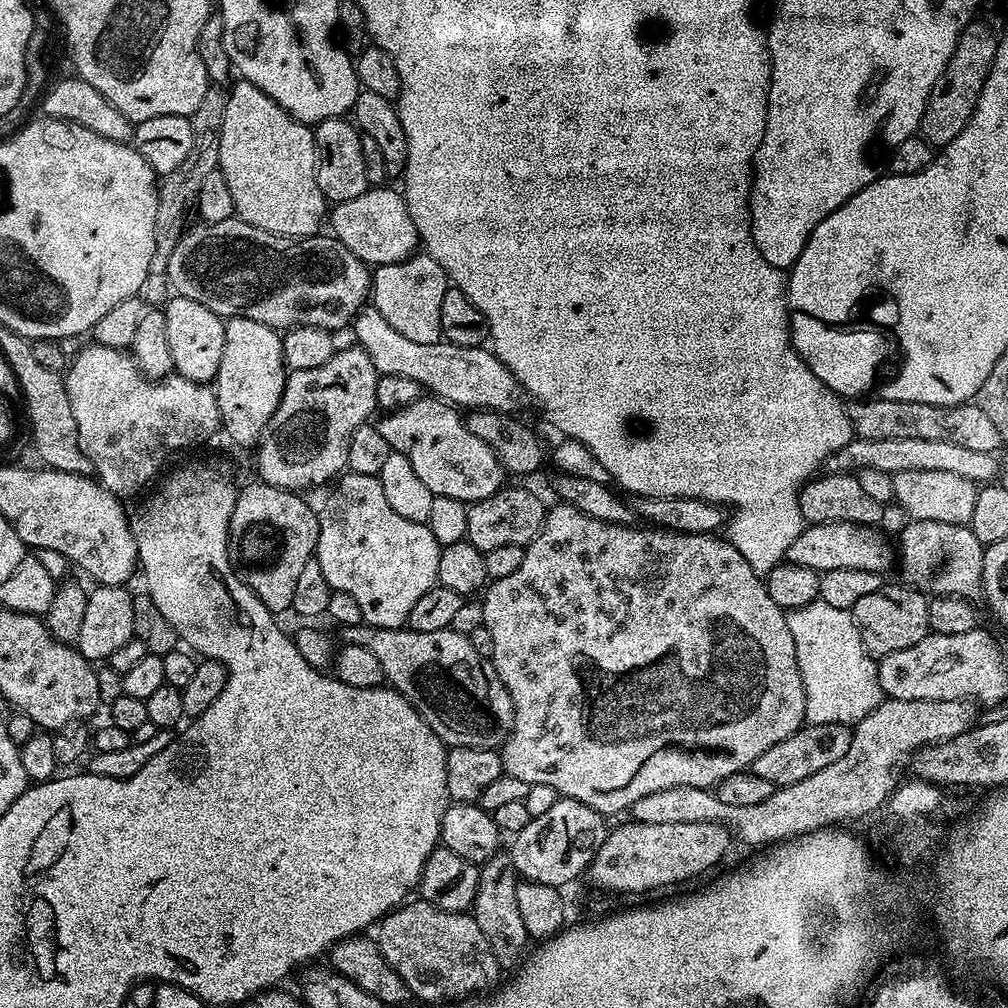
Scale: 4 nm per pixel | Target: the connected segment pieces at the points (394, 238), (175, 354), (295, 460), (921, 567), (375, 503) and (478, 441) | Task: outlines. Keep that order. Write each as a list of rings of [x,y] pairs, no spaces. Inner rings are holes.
[[[369,187],[368,191],[358,194],[358,198],[337,204],[330,212],[331,235],[369,266],[404,260],[413,255],[420,244],[420,235],[410,218],[403,195],[388,187]]]
[[[173,295],[163,305],[162,311],[166,318],[166,338],[170,342],[173,369],[195,384],[215,381],[226,342],[225,321],[222,317],[214,314],[214,310],[206,310],[202,302],[194,302],[194,298],[178,295]]]
[[[358,346],[333,351],[322,366],[287,373],[276,412],[258,442],[259,479],[287,492],[307,493],[307,488],[335,481],[348,468],[350,437],[377,411],[378,373],[370,354]]]
[[[909,519],[900,532],[898,568],[905,581],[932,596],[976,598],[982,592],[982,562],[986,545],[974,538],[967,524]]]
[[[348,470],[335,481],[334,487],[324,509],[321,507],[318,512],[320,529],[314,559],[322,566],[322,574],[326,574],[332,591],[350,594],[358,601],[365,624],[371,628],[405,627],[418,598],[422,598],[426,590],[437,587],[441,544],[430,534],[427,524],[410,522],[410,518],[402,518],[402,514],[391,508],[379,476]]]
[[[421,398],[381,416],[378,427],[382,438],[394,452],[410,458],[410,466],[433,496],[475,502],[490,498],[505,483],[504,465],[482,438],[470,434],[465,417],[453,405],[439,398]]]

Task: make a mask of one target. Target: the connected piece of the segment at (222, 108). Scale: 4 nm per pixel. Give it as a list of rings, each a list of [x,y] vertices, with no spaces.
[[[209,87],[206,98],[198,110],[190,118],[192,121],[192,133],[194,134],[194,146],[190,146],[190,154],[182,166],[163,173],[159,177],[156,193],[158,194],[158,214],[154,214],[154,258],[150,262],[150,270],[146,274],[146,282],[142,289],[142,296],[149,305],[160,306],[169,299],[168,287],[168,263],[170,254],[174,254],[174,246],[183,238],[189,227],[188,215],[193,215],[198,190],[202,190],[202,182],[209,174],[217,171],[220,166],[220,131],[222,130],[222,114],[226,114],[226,96],[219,87]]]

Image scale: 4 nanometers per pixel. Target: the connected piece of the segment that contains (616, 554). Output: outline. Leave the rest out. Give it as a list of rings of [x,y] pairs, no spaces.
[[[556,502],[553,508],[551,505],[545,511],[544,525],[526,545],[518,570],[506,578],[491,581],[482,596],[482,627],[490,630],[490,638],[494,642],[494,654],[490,659],[514,702],[512,733],[499,749],[504,775],[519,778],[527,784],[554,786],[557,794],[563,794],[569,800],[586,802],[586,806],[605,818],[611,818],[615,812],[627,813],[638,798],[654,794],[654,790],[670,790],[674,786],[711,789],[730,774],[745,771],[758,754],[770,750],[770,746],[776,746],[782,738],[790,738],[790,734],[806,723],[806,690],[798,670],[788,617],[785,609],[770,598],[761,573],[755,572],[750,562],[746,562],[746,558],[742,558],[742,554],[738,554],[736,547],[723,535],[665,532],[655,526],[636,527],[602,522],[598,518],[590,518],[590,514],[582,514],[582,510],[574,506]]]

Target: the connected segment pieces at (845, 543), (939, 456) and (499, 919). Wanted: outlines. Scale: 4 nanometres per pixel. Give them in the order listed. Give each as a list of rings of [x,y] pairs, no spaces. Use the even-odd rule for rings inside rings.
[[[830,522],[829,524],[810,524],[804,533],[794,538],[786,557],[787,563],[801,564],[817,574],[830,570],[870,570],[871,572],[887,573],[888,567],[894,564],[894,548],[875,527],[867,524],[851,524],[850,522]]]
[[[853,438],[842,450],[838,450],[826,461],[828,472],[855,474],[863,468],[886,470],[893,474],[906,470],[943,470],[949,474],[959,474],[977,482],[992,482],[999,477],[1001,461],[990,452],[969,450],[954,442],[933,442],[927,438],[882,438],[862,440]],[[984,480],[984,481],[983,481]]]
[[[501,850],[489,860],[479,865],[480,869],[480,888],[476,891],[476,898],[472,903],[470,915],[478,922],[482,929],[482,934],[486,934],[486,942],[490,942],[490,950],[495,954],[496,961],[500,963],[501,969],[515,969],[517,965],[525,959],[526,953],[530,948],[530,937],[525,924],[522,923],[522,913],[518,910],[518,886],[521,877],[516,871],[512,861],[511,851]]]

